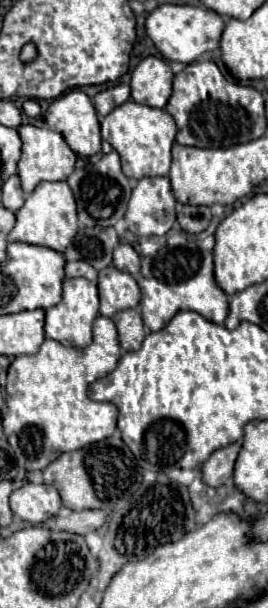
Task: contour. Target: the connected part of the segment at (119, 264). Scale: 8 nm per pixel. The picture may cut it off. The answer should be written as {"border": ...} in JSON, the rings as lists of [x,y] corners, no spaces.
{"border":[[[120,244],[114,250],[114,266],[118,270],[136,274],[136,272],[140,272],[140,256],[138,256],[138,252],[130,244]]]}

